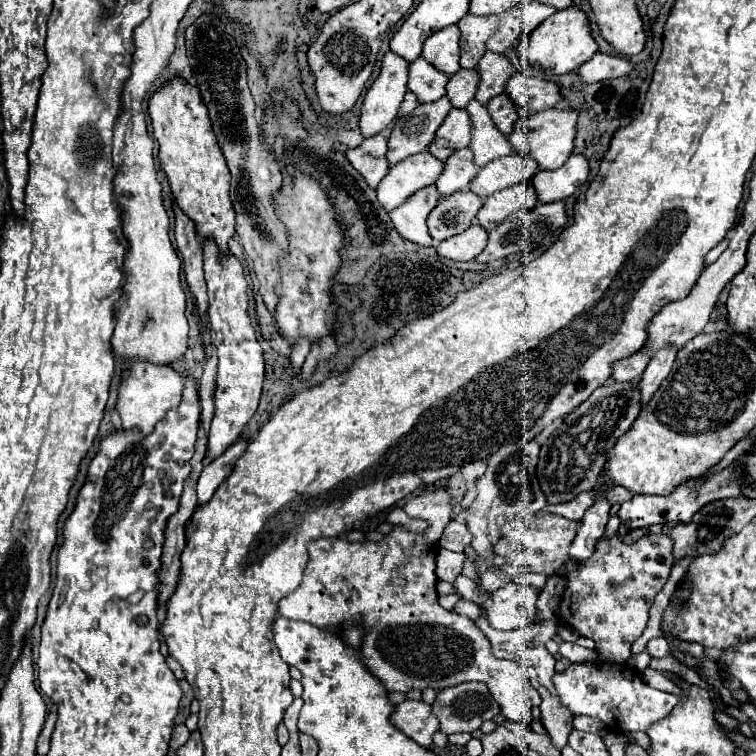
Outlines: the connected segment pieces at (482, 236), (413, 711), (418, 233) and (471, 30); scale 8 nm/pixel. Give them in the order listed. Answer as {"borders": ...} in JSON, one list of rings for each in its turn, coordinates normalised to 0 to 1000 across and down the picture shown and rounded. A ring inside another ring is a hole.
{"borders":[[[[624,298],[619,306],[614,306],[614,311],[601,311],[598,316],[579,321],[577,332],[598,345],[624,345],[630,337],[635,337],[635,332],[640,332],[643,321],[646,306],[638,298]]],[[[537,925],[529,930],[519,946],[519,956],[558,988],[571,988],[571,972],[579,967],[579,951],[571,943],[571,933],[558,925]]],[[[566,245],[556,253],[550,253],[548,258],[542,258],[529,274],[516,279],[516,290],[524,298],[526,308],[558,327],[571,327],[571,313],[566,308],[566,298],[563,290],[569,284],[569,279],[579,271],[579,266],[585,263],[585,258],[579,255],[577,245]]],[[[619,17],[606,30],[611,49],[608,49],[608,86],[622,91],[630,89],[638,73],[643,70],[643,54],[656,44],[659,38],[659,20],[643,20],[632,22]]]]}

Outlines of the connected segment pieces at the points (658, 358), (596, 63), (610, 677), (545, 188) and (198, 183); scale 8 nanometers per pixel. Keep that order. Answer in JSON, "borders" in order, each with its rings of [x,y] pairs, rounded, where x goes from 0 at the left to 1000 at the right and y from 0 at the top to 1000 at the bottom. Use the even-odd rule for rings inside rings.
{"borders":[[[[878,459],[873,464],[868,464],[849,496],[847,504],[847,515],[849,515],[849,538],[854,538],[854,530],[862,528],[862,522],[868,520],[868,515],[873,512],[873,507],[884,499],[892,475],[894,475],[897,462],[894,459]]],[[[788,70],[780,81],[775,81],[765,91],[765,102],[772,110],[791,110],[799,104],[812,104],[812,102],[825,102],[839,91],[839,86],[817,73],[802,73],[802,70]]],[[[757,877],[746,888],[735,888],[730,901],[741,919],[741,930],[759,946],[794,948],[804,964],[817,967],[857,967],[868,951],[884,946],[897,930],[894,919],[854,906],[844,888],[817,877]]],[[[757,205],[746,221],[733,226],[712,226],[704,237],[712,266],[714,269],[730,269],[751,263],[762,250],[778,237],[780,221],[772,205]]],[[[230,102],[217,110],[196,134],[196,152],[201,157],[201,176],[212,192],[212,218],[228,247],[230,266],[259,295],[259,306],[283,316],[291,332],[302,332],[302,319],[310,311],[310,279],[304,253],[304,226],[280,173],[275,144],[267,134],[262,115]]]]}

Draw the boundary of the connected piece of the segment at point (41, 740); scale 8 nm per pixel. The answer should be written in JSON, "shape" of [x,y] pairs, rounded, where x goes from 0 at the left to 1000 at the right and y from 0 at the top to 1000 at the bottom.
{"shape":[[[69,938],[61,948],[61,956],[58,956],[58,964],[50,975],[50,985],[48,985],[48,996],[53,999],[61,999],[63,991],[66,991],[66,975],[69,975],[69,967],[71,967],[71,959],[74,959],[74,940]]]}

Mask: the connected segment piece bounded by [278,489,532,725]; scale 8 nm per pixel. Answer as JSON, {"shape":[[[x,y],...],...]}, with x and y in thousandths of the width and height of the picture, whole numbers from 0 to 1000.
{"shape":[[[577,647],[571,652],[561,652],[556,657],[542,660],[534,668],[534,676],[542,684],[561,687],[569,692],[561,708],[548,708],[537,702],[534,697],[524,697],[511,716],[495,718],[463,718],[450,710],[437,710],[437,713],[415,713],[410,721],[410,742],[402,755],[399,771],[378,787],[368,798],[368,811],[373,811],[381,819],[392,821],[407,821],[418,829],[447,835],[450,829],[458,829],[458,824],[466,821],[479,821],[484,829],[484,840],[479,845],[479,866],[484,882],[505,898],[508,909],[513,914],[532,914],[540,917],[542,911],[587,911],[611,901],[640,901],[646,911],[651,914],[651,922],[661,930],[664,946],[672,954],[683,956],[701,956],[701,922],[693,911],[696,896],[693,888],[667,872],[656,872],[648,861],[648,851],[643,840],[627,827],[624,819],[616,813],[606,813],[601,808],[590,808],[579,800],[579,784],[577,784],[577,771],[579,763],[574,758],[577,753],[577,718],[587,702],[587,697],[595,689],[598,671],[595,671],[595,655],[587,647]]]}

